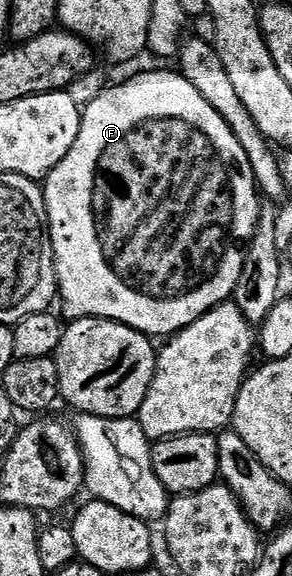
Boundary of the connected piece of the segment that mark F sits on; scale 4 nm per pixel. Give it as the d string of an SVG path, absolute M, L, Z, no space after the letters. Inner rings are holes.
M176 70L145 71L142 75L131 76L126 83L106 86L101 95L83 109L79 137L75 137L71 153L67 153L67 157L63 157L63 161L59 161L56 169L44 180L43 190L45 208L49 214L49 236L53 242L53 262L57 264L59 299L60 302L65 302L68 318L113 319L116 323L133 327L150 337L172 337L194 323L199 318L199 313L195 311L197 295L219 291L219 287L209 287L209 283L237 283L219 275L217 269L227 267L215 261L225 261L227 235L243 237L243 219L235 219L235 211L239 211L241 217L241 205L262 205L263 202L253 176L251 161L247 161L247 153L243 153L243 145L239 145L227 121L223 121L223 117L219 117L219 113L211 109L211 105L207 105L207 101L199 94L199 89L195 89L195 85L191 85L191 81L184 79Z

